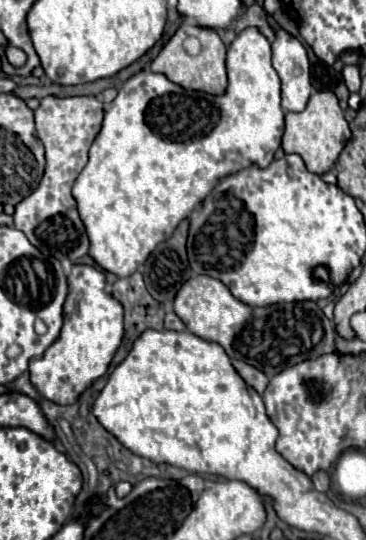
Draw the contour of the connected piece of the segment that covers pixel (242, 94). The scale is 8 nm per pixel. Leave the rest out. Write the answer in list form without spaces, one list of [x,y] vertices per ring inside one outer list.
[[[246,27],[230,43],[226,69],[228,89],[220,97],[182,89],[160,73],[140,71],[122,85],[116,99],[110,103],[90,147],[90,159],[72,189],[90,239],[88,253],[104,271],[118,277],[132,275],[150,251],[162,243],[162,239],[168,239],[178,223],[202,205],[204,197],[222,177],[250,165],[266,167],[272,163],[274,151],[282,141],[282,107],[280,77],[272,67],[270,41],[256,27]]]

